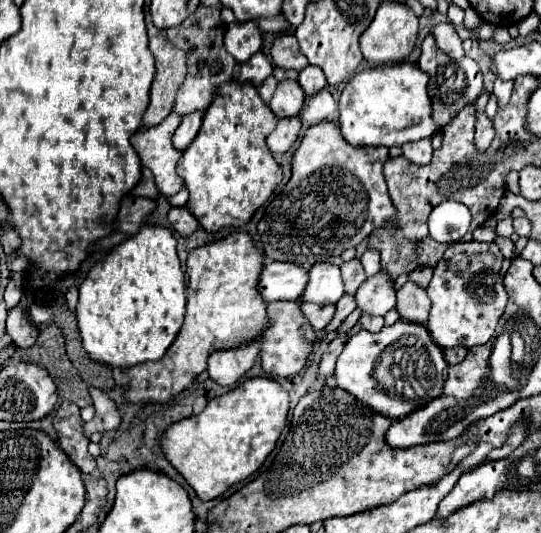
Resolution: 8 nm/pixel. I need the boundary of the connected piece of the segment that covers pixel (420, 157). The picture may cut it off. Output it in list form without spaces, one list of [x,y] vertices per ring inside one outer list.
[[[421,139],[421,141],[415,141],[415,143],[407,143],[401,149],[403,149],[403,157],[407,157],[407,161],[411,161],[415,165],[427,165],[431,161],[431,155],[433,155],[431,139]]]

